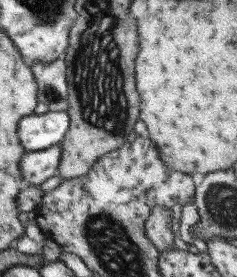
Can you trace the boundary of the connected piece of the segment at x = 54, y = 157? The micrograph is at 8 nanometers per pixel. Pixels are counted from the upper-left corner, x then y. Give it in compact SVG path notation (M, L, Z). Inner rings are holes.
M59 144L44 150L24 152L25 159L19 159L19 170L24 185L39 186L48 177L57 174L57 165L61 157Z

